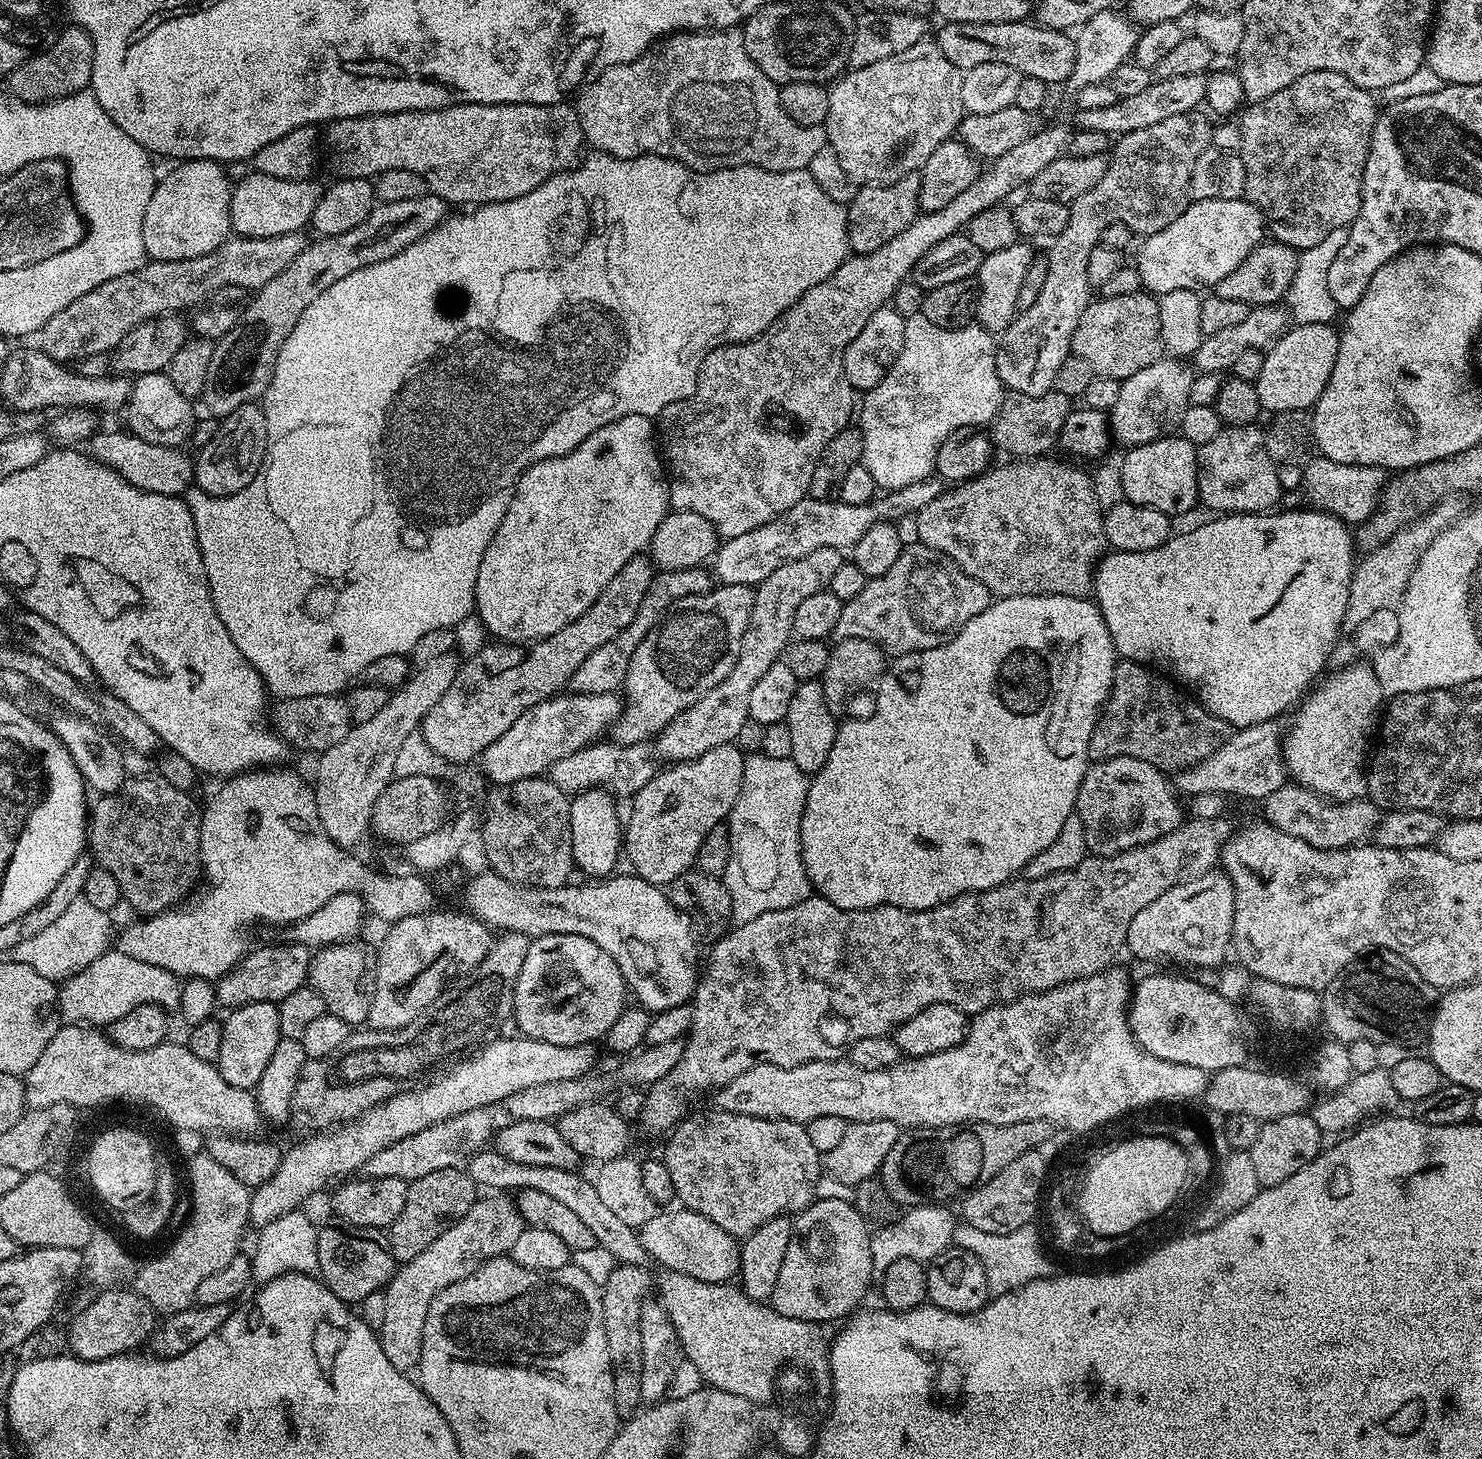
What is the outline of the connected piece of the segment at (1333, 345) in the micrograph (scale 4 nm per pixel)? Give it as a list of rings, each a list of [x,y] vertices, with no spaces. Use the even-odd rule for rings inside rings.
[[[1332,324],[1293,325],[1267,349],[1262,370],[1254,381],[1261,409],[1270,414],[1311,409],[1333,373],[1339,345],[1339,331]]]

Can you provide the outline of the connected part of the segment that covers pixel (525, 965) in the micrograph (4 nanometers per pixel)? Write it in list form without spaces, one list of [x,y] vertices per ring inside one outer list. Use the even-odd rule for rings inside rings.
[[[578,934],[537,936],[529,943],[526,962],[522,962],[522,974],[518,974],[516,997],[512,1003],[514,1024],[516,1020],[520,1027],[517,1029],[531,1040],[554,1042],[558,1046],[590,1044],[604,1038],[626,1009],[624,992],[626,996],[624,975],[618,970],[618,962],[614,962],[598,942],[590,942],[590,938]]]

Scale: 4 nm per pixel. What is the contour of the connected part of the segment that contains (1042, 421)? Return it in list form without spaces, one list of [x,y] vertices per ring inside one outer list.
[[[1055,390],[1042,394],[1041,396],[1027,396],[1017,392],[1008,392],[1004,401],[1000,403],[998,414],[992,419],[990,435],[992,443],[997,449],[1000,448],[1008,455],[1008,458],[1044,458],[1053,447],[1057,447],[1060,439],[1060,431],[1066,422],[1069,412],[1073,411],[1074,404],[1069,396]]]

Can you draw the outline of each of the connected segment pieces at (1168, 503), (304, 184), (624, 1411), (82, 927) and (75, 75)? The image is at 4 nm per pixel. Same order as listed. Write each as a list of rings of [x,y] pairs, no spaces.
[[[1173,434],[1163,436],[1154,442],[1138,444],[1127,449],[1124,461],[1118,467],[1122,474],[1122,490],[1125,500],[1138,506],[1150,506],[1162,510],[1168,516],[1179,518],[1198,504],[1197,445],[1191,444],[1185,436]]]
[[[249,171],[240,181],[235,181],[230,198],[231,231],[250,238],[274,238],[278,234],[304,232],[311,225],[314,208],[322,191],[315,179],[284,181],[268,174]]]
[[[617,1263],[616,1268],[602,1285],[602,1318],[606,1326],[606,1346],[610,1346],[610,1362],[614,1374],[614,1406],[621,1418],[635,1416],[642,1404],[642,1330],[639,1329],[640,1311],[654,1288],[654,1280],[648,1277],[647,1267]]]
[[[80,897],[70,902],[69,909],[48,929],[14,946],[14,950],[8,953],[9,959],[19,965],[30,966],[52,983],[63,982],[80,973],[109,949],[112,934],[110,919],[109,913],[95,909],[84,897]]]
[[[65,28],[46,48],[33,51],[8,75],[7,91],[27,104],[47,104],[63,96],[83,92],[92,83],[94,46],[92,36],[85,28]]]

